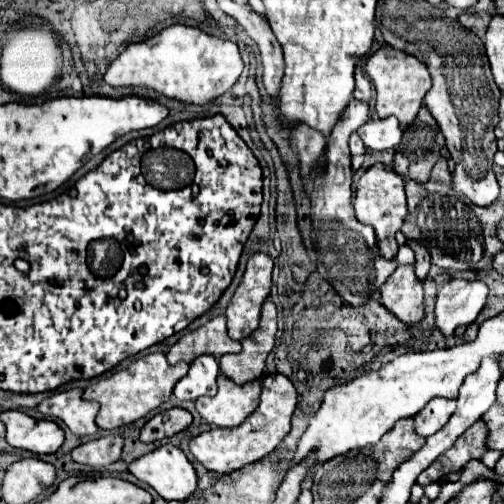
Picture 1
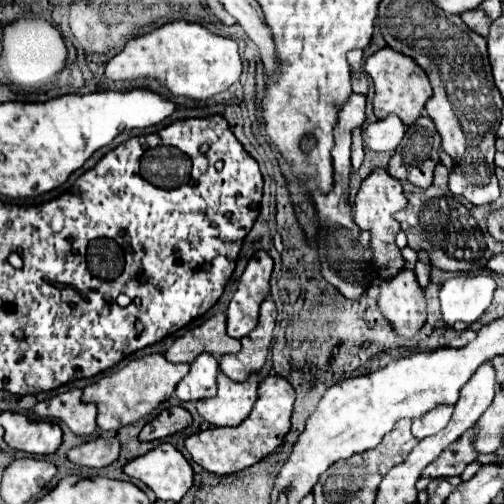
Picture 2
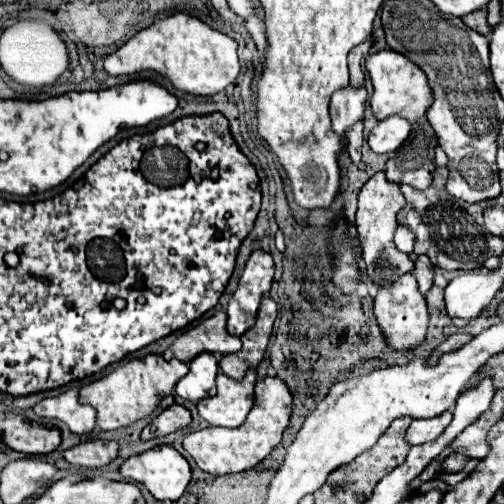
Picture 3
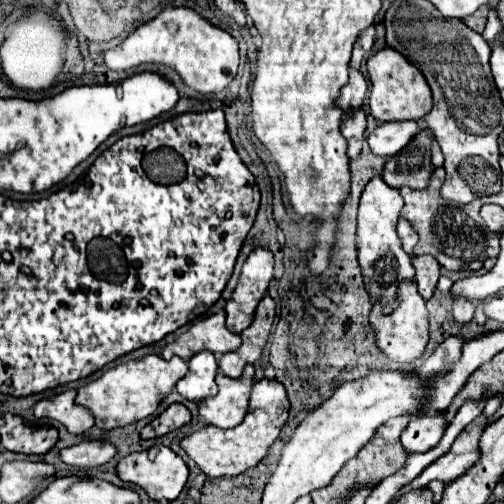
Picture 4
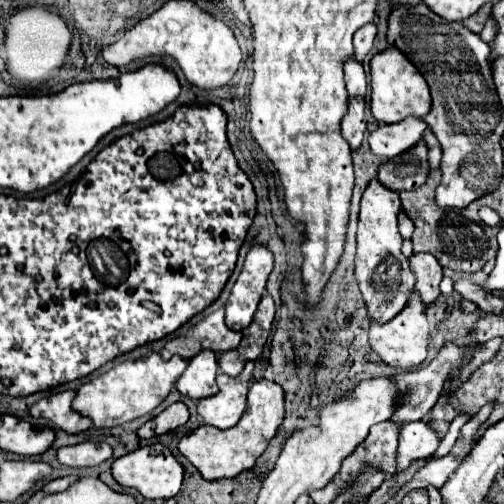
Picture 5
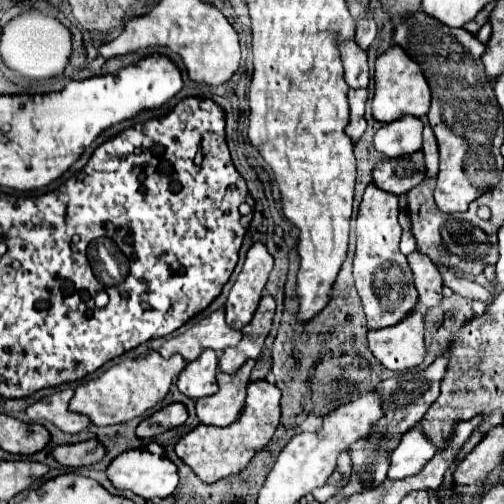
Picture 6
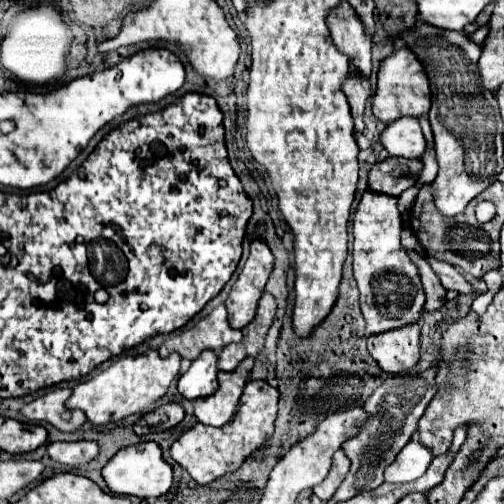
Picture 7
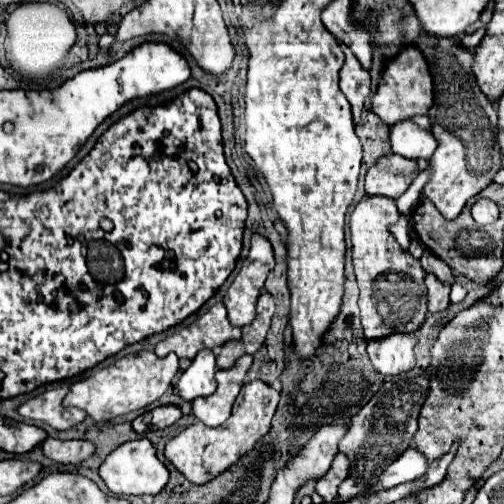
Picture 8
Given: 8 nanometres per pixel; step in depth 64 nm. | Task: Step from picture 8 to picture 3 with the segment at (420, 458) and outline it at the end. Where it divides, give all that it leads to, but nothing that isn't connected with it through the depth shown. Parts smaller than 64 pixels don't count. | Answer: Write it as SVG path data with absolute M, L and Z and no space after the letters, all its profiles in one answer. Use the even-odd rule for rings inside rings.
M442 412L440 416L434 418L426 418L426 420L412 420L410 428L408 428L408 442L410 444L424 444L434 440L436 436L440 436L444 432L444 428L450 424L452 420L452 412Z

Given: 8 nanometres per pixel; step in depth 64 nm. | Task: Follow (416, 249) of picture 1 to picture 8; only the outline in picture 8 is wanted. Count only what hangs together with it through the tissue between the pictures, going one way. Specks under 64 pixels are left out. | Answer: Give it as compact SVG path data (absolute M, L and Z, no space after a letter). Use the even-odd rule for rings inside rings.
M426 274L424 278L426 282L426 290L428 290L428 312L440 312L448 306L448 294L450 294L450 286L442 284L434 274Z

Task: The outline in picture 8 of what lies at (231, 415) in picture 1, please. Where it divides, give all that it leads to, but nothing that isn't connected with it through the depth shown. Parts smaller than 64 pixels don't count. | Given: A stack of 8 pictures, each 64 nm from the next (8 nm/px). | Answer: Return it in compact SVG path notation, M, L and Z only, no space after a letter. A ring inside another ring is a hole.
M242 356L230 370L216 372L216 382L218 382L216 392L192 402L194 414L202 424L222 426L230 418L234 400L244 386L244 376L250 370L250 366L252 366L252 356Z

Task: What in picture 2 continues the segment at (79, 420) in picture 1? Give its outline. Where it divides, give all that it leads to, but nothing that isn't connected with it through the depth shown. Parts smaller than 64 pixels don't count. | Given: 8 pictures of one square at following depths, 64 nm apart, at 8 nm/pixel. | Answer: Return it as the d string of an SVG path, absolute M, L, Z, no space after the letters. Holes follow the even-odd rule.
M72 388L38 402L34 412L40 418L62 420L76 436L90 436L96 432L96 406L82 402L80 388Z

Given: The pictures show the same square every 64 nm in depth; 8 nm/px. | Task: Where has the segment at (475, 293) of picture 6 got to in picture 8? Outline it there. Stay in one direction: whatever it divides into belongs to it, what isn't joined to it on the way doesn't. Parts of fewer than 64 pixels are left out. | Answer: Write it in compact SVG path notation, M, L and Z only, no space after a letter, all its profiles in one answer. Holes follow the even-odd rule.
M424 250L422 258L420 258L420 264L422 264L424 270L432 272L434 276L438 276L438 278L440 278L444 284L448 284L448 286L452 286L452 284L458 282L456 276L452 274L452 270L448 268L448 264L444 264L444 260L436 258L436 256L434 256L432 252L428 252L428 250Z

